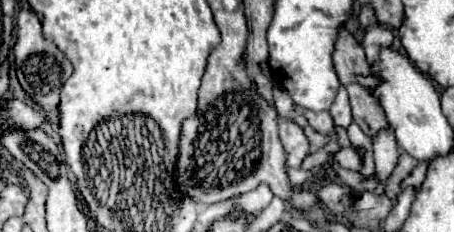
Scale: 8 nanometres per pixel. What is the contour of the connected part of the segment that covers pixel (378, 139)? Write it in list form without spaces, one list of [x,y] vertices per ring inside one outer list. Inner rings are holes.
[[[391,127],[381,129],[373,137],[373,157],[375,157],[375,173],[381,179],[381,185],[377,187],[375,193],[381,195],[383,181],[393,173],[393,169],[397,165],[397,157],[399,157],[399,147],[397,147],[395,133]]]

